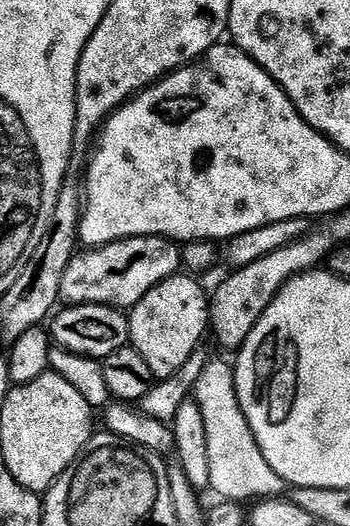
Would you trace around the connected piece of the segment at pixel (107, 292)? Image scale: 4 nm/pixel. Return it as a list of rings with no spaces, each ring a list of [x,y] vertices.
[[[161,236],[128,237],[84,253],[78,253],[71,259],[61,278],[59,299],[64,305],[95,304],[129,310],[153,286],[176,275],[181,266],[180,247]]]

